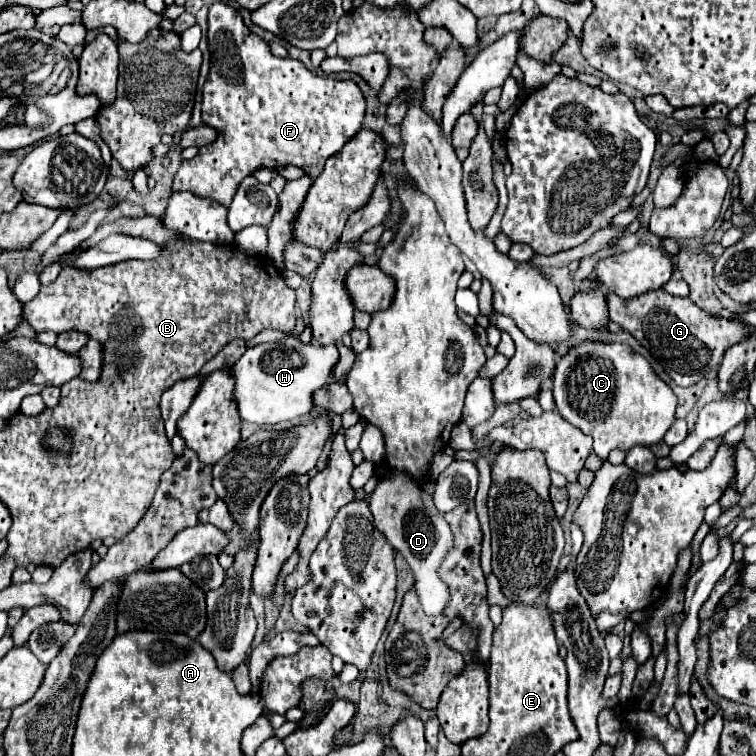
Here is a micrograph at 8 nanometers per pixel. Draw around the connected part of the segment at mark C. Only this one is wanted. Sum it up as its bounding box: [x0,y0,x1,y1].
[552,343,678,461]

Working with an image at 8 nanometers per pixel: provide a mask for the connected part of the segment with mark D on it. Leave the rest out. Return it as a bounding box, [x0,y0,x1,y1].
[370,475,454,615]

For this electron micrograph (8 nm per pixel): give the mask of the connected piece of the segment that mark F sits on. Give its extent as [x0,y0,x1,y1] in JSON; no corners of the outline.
[174,1,366,207]

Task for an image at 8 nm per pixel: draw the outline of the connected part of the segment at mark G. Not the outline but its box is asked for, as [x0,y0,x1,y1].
[606,289,754,387]

